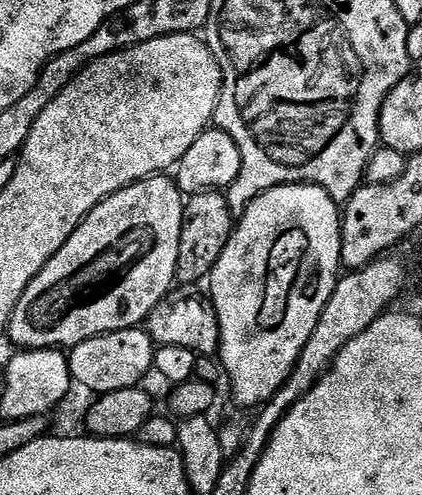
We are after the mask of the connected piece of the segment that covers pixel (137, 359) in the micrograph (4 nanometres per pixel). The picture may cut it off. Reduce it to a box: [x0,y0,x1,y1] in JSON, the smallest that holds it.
[67,329,155,396]

